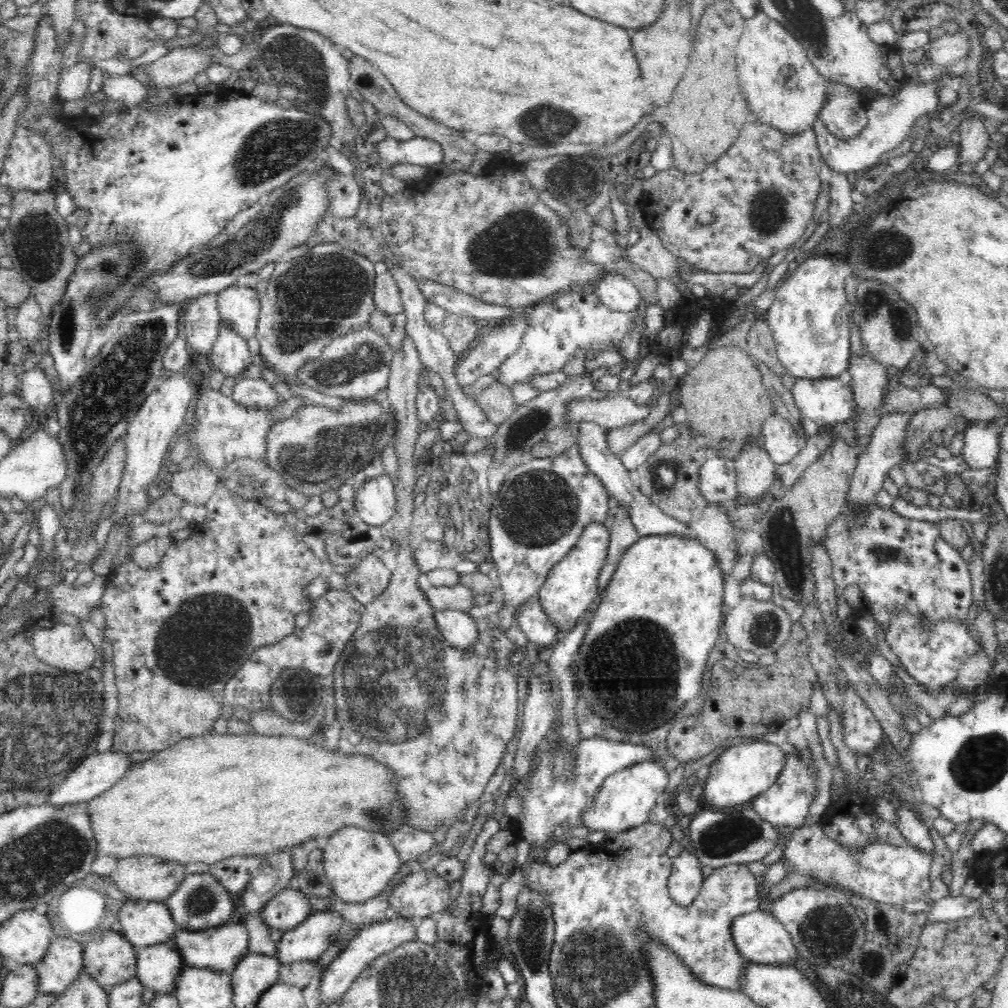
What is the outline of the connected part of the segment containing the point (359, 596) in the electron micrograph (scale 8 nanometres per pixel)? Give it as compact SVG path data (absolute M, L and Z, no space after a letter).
M366 554L362 558L362 562L354 564L353 573L344 573L349 583L346 590L350 595L354 596L360 604L370 604L376 596L380 596L388 584L392 576L390 571L380 558L376 558L373 554Z

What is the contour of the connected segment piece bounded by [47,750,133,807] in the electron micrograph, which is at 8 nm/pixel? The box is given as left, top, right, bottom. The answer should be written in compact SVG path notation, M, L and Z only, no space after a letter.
M113 750L105 753L95 751L92 756L82 760L76 770L73 770L60 784L52 788L47 804L62 807L92 801L92 798L109 789L120 777L125 775L125 772L128 772L133 764L131 757L130 759L129 757L130 754Z

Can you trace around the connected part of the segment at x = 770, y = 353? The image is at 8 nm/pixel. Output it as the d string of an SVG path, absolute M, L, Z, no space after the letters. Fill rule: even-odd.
M757 315L756 323L750 328L747 336L746 352L750 354L756 362L761 362L768 366L772 372L783 375L787 370L781 368L775 341L773 340L772 332L770 331L769 323L765 315Z

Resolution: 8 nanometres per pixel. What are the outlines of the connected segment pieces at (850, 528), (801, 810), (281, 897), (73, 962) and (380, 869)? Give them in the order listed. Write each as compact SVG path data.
M852 505L838 514L826 527L822 545L831 560L832 578L838 586L856 584L872 604L869 612L880 628L888 632L888 626L894 618L892 612L907 612L913 616L925 618L927 624L938 624L942 620L964 620L968 616L972 597L972 578L969 564L964 561L956 547L951 547L940 535L939 523L910 520L891 509L885 510L872 505L863 513L854 511Z
M795 753L795 755L786 755L786 764L784 764L784 768L782 768L778 780L776 780L766 792L758 795L757 798L753 800L752 807L754 808L754 811L758 813L761 820L764 819L766 822L776 826L804 826L804 821L806 821L806 817L809 815L809 807L812 804L814 797L816 797L814 794L816 794L817 769L814 766L814 762L812 764L813 767L807 767L805 765L805 759L800 759L799 757L798 753Z
M284 888L261 910L264 925L285 932L304 922L312 911L312 899L297 888Z
M55 936L41 961L33 964L41 994L63 993L83 970L84 942Z
M351 826L329 836L322 851L330 890L344 902L364 902L382 892L403 862L386 834Z

